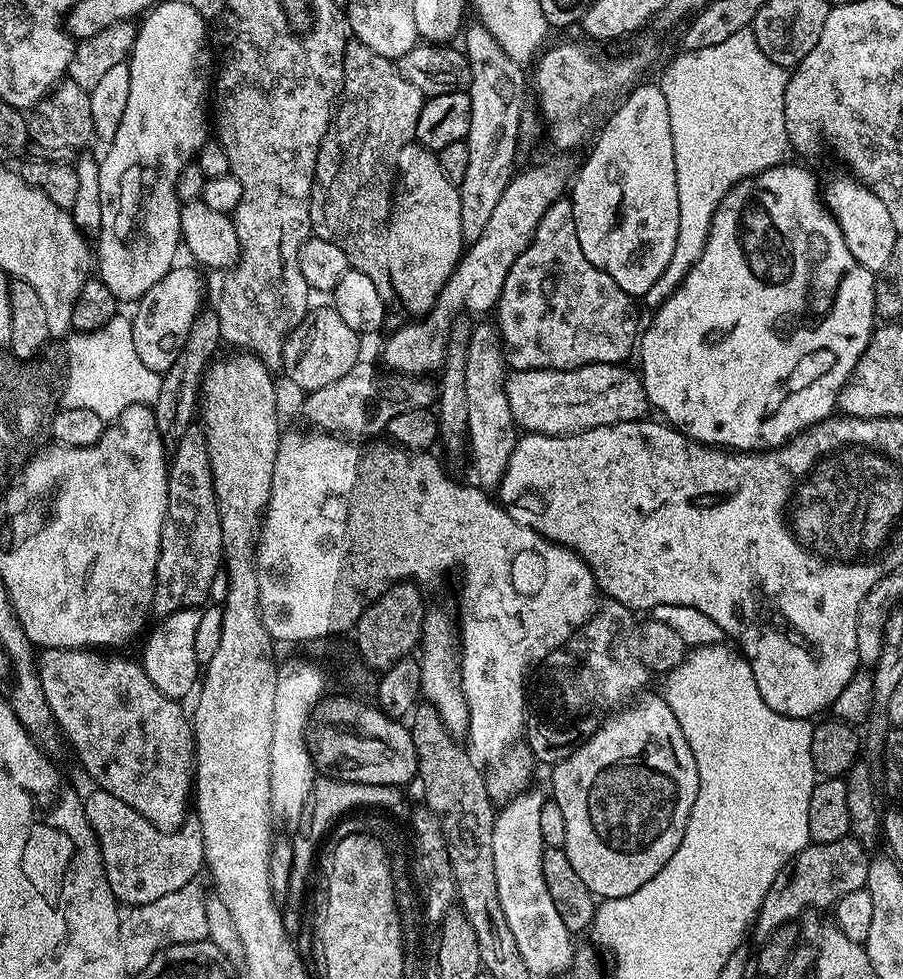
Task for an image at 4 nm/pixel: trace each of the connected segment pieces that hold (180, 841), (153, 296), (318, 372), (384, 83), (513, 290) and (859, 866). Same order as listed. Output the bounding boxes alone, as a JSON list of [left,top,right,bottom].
[[83,786,204,905],[131,267,202,374],[282,307,361,394],[308,42,425,306],[494,202,642,370],[758,834,869,933]]

